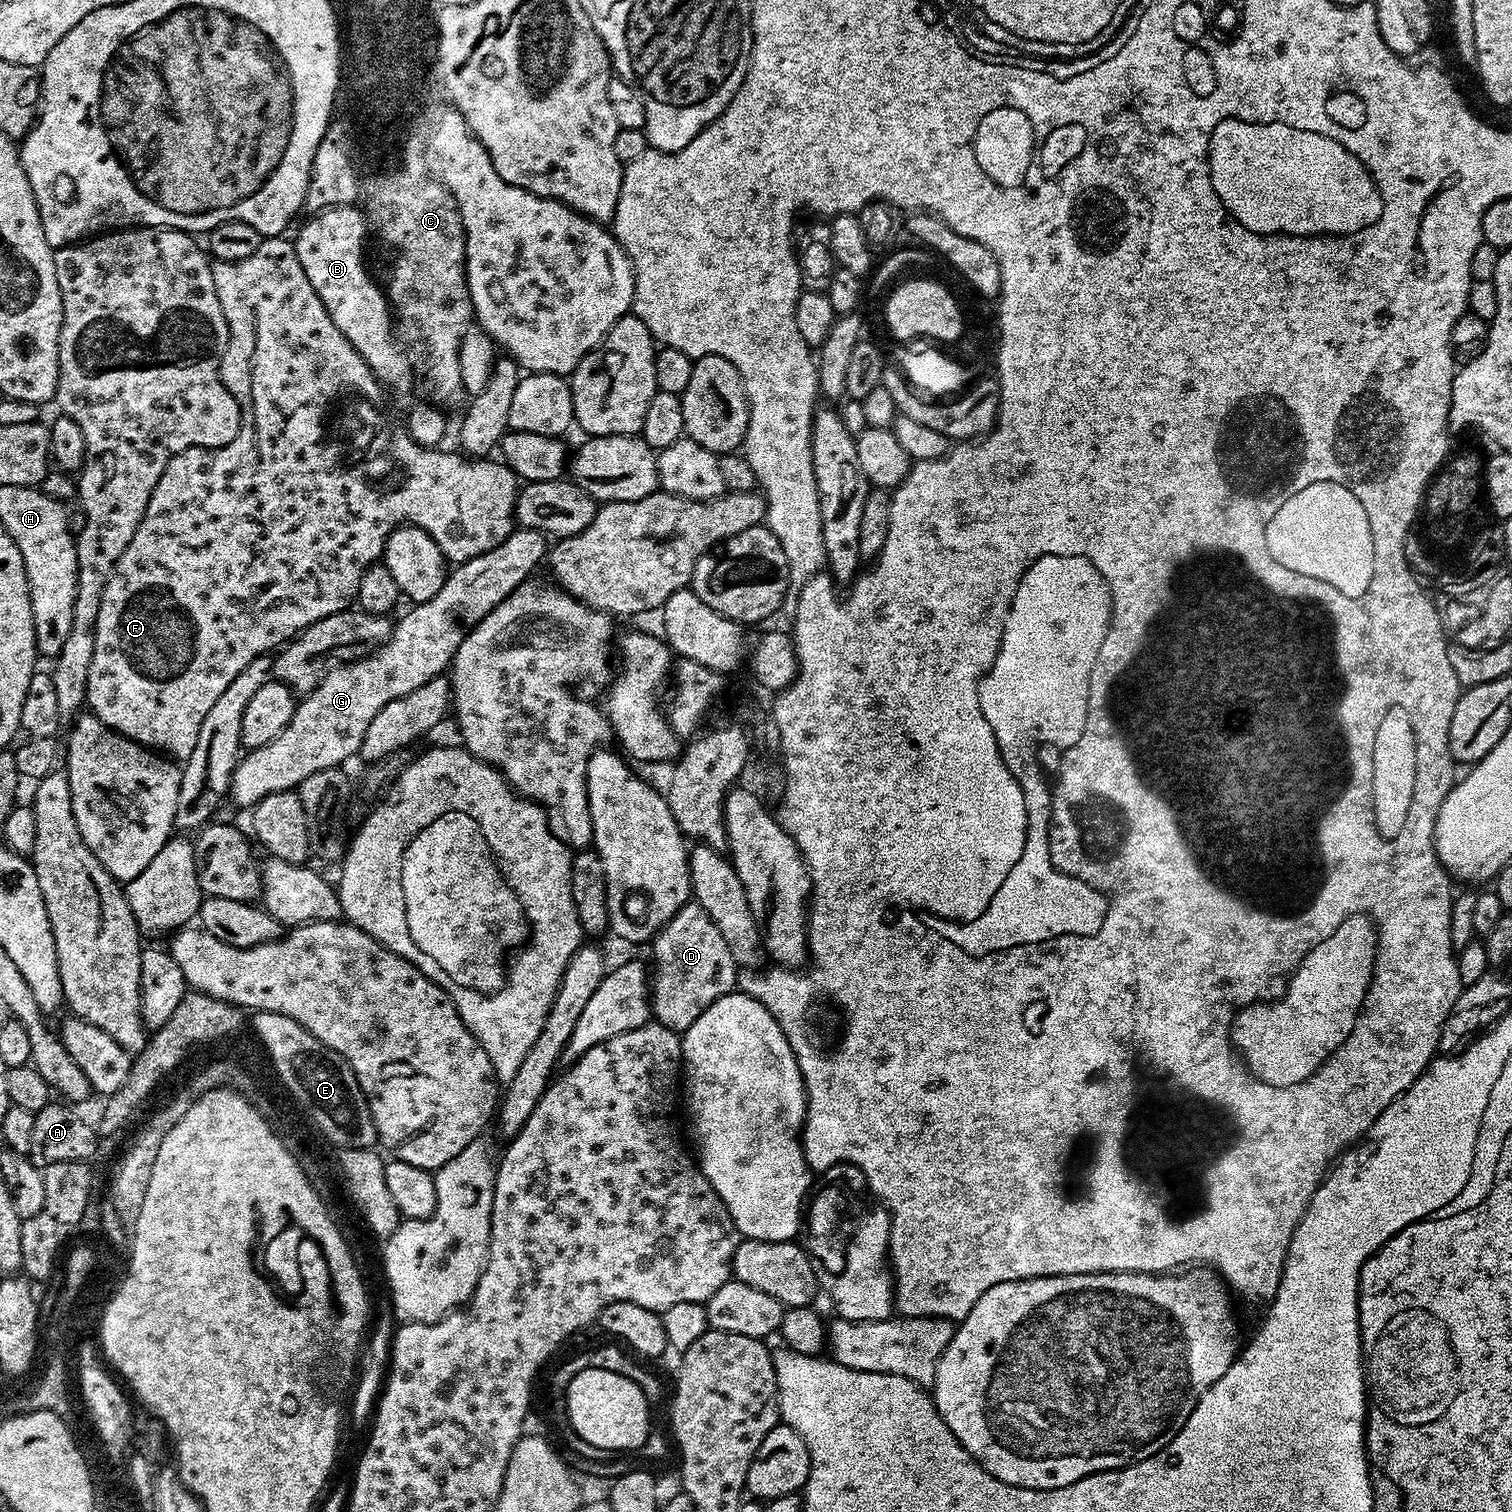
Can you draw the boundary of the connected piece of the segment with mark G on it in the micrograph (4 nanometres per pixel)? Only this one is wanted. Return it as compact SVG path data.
M517 527L506 538L506 542L494 546L494 550L478 554L478 558L470 558L464 564L455 565L447 573L442 590L438 590L434 598L421 604L412 604L409 612L400 621L397 619L393 623L392 635L382 647L364 660L344 662L331 669L318 687L297 703L294 714L286 730L282 730L282 734L278 734L278 738L274 738L274 742L266 746L251 749L237 763L232 772L230 800L240 808L251 810L262 798L275 792L299 789L300 783L310 778L310 774L318 774L318 770L327 768L339 768L345 763L343 760L355 757L362 746L362 738L366 738L366 730L378 714L378 710L394 702L394 698L402 698L402 694L418 690L418 686L430 682L430 678L445 675L469 631L475 628L482 618L486 618L486 614L495 610L519 584L529 579L539 564L541 567L549 548L549 541L543 532L535 532L533 528Z

